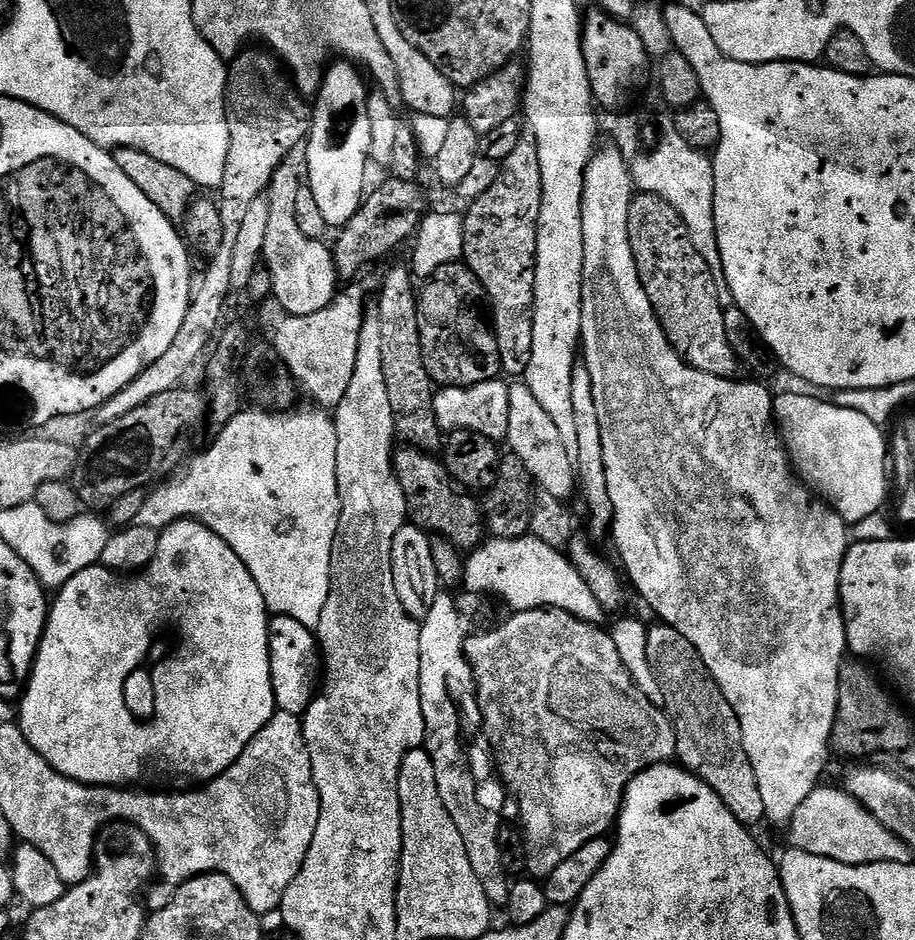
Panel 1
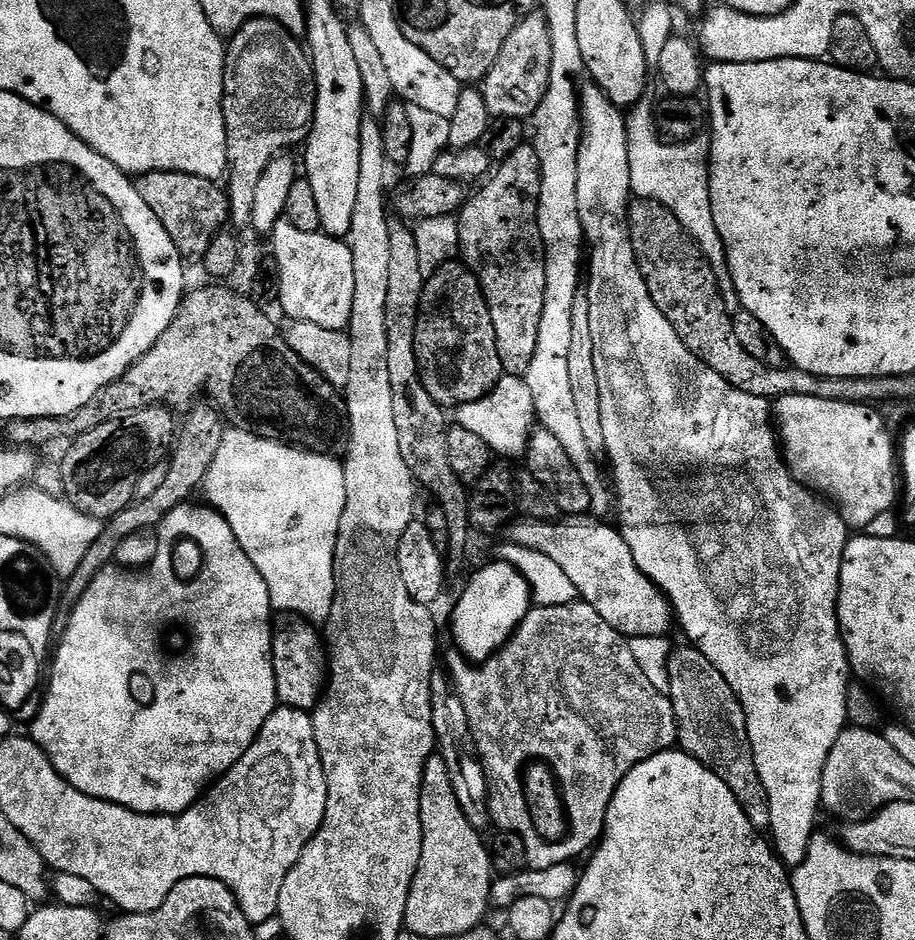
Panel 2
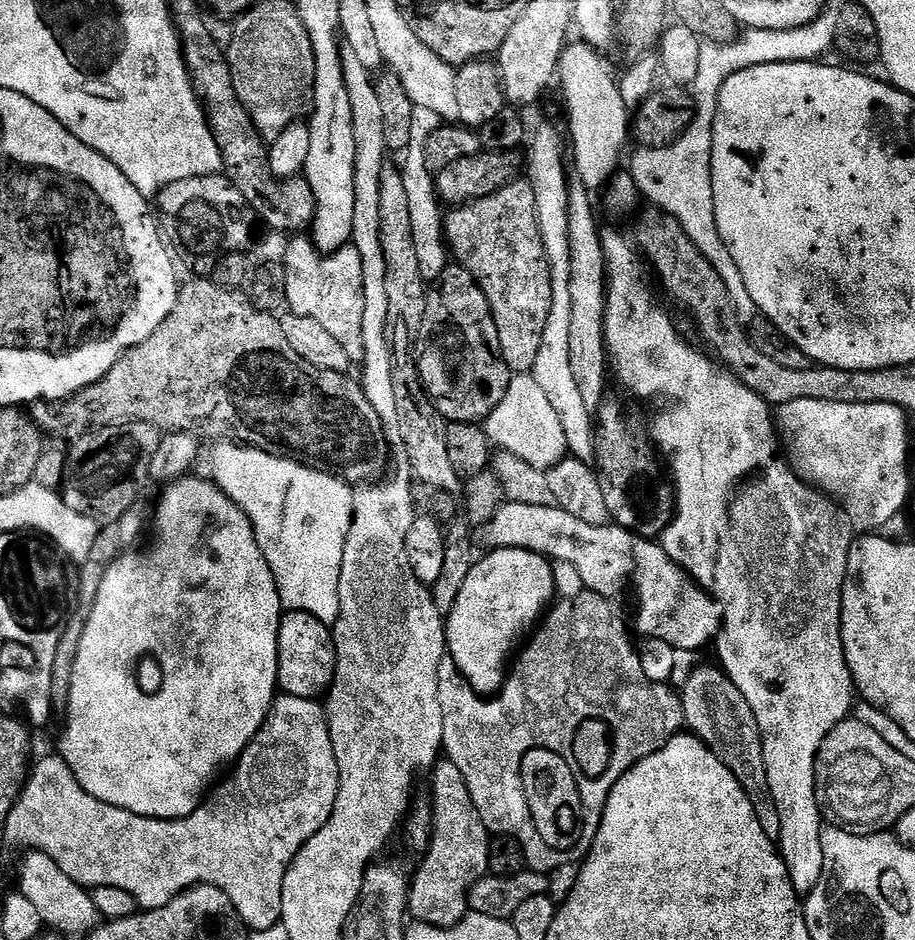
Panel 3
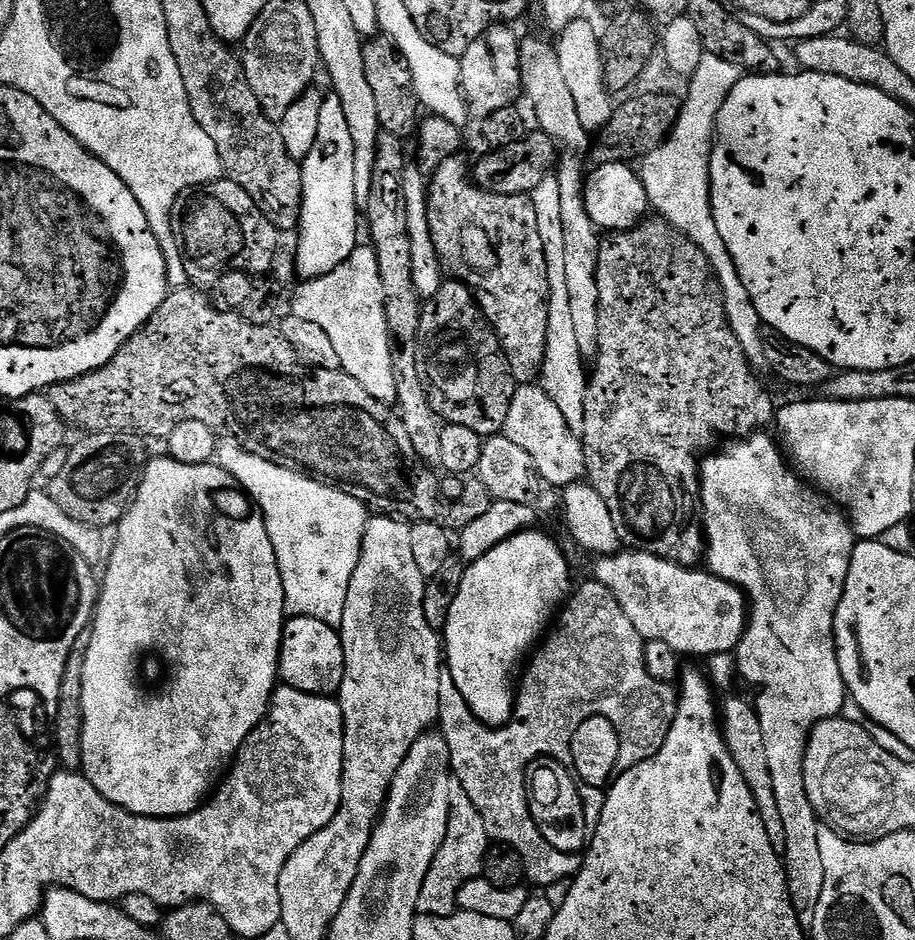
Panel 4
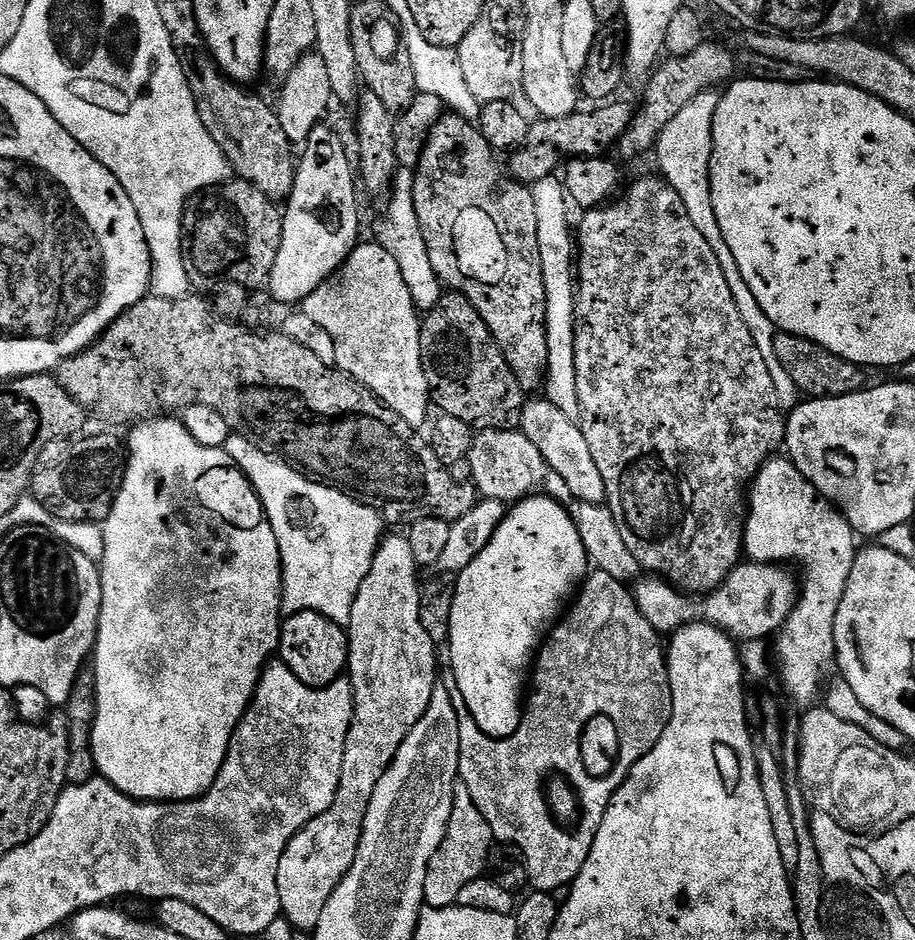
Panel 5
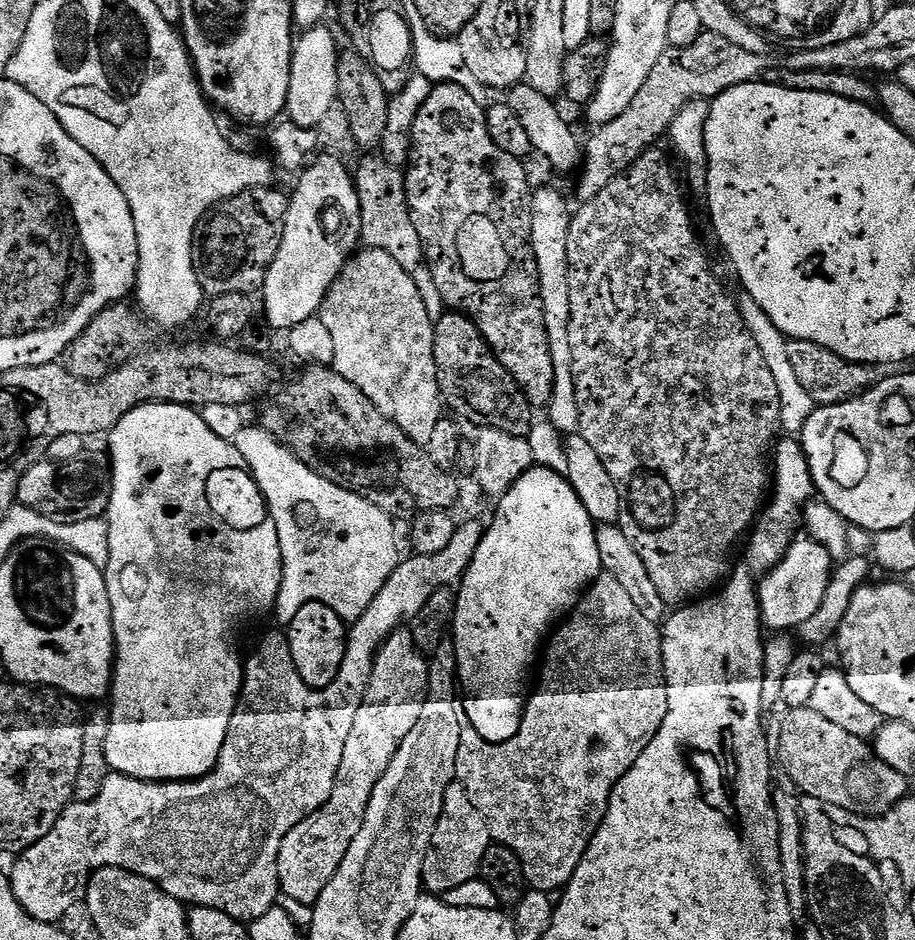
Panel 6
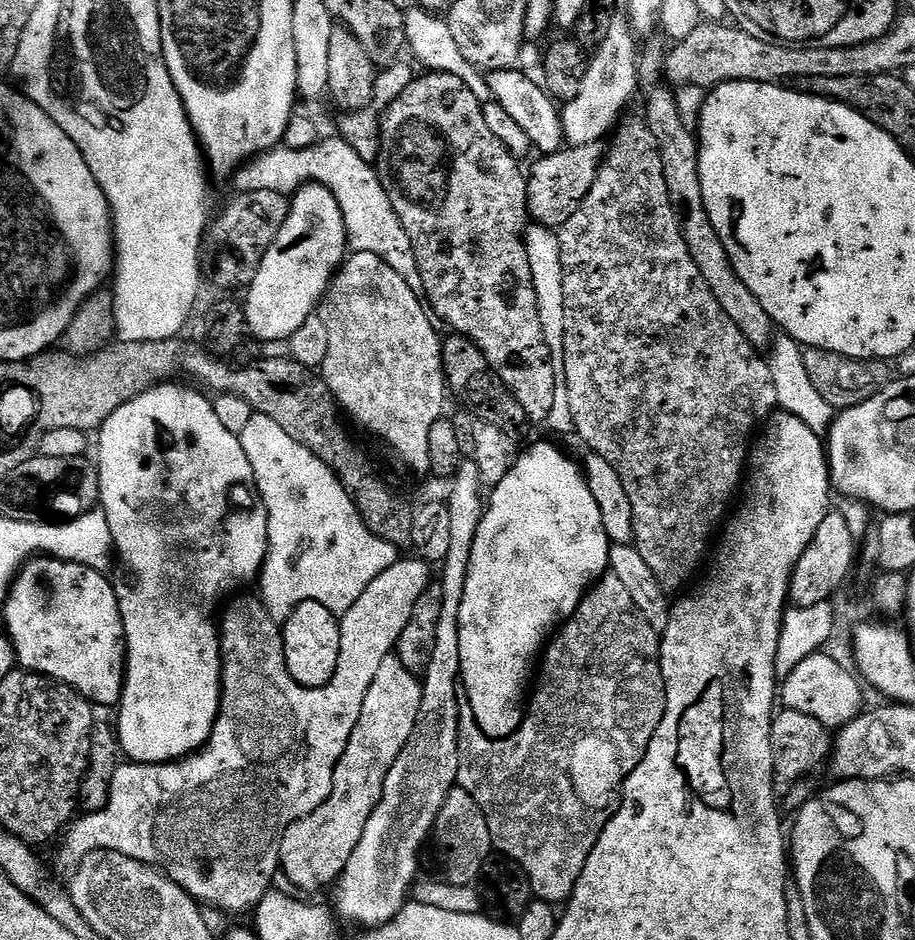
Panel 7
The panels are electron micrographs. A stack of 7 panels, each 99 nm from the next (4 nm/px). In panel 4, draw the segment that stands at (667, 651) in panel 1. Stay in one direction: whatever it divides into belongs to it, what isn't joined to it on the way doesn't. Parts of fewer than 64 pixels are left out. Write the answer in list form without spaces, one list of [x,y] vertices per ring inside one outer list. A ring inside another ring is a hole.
[[[728,696],[722,700],[722,716],[726,721],[726,739],[732,749],[732,755],[736,757],[744,772],[756,805],[760,808],[766,834],[770,834],[770,842],[776,849],[783,849],[786,830],[782,828],[782,814],[778,812],[778,798],[774,796],[774,778],[770,776],[770,761],[766,758],[766,738],[762,738],[762,722],[758,718],[753,701],[743,700],[740,696]]]

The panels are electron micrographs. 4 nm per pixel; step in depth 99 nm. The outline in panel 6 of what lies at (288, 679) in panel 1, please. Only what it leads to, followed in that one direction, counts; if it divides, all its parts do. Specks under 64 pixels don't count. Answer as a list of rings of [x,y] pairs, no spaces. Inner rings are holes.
[[[306,602],[287,625],[286,643],[299,683],[309,688],[327,688],[342,666],[348,645],[348,628],[342,617],[330,610],[330,606],[322,606],[322,602]]]

